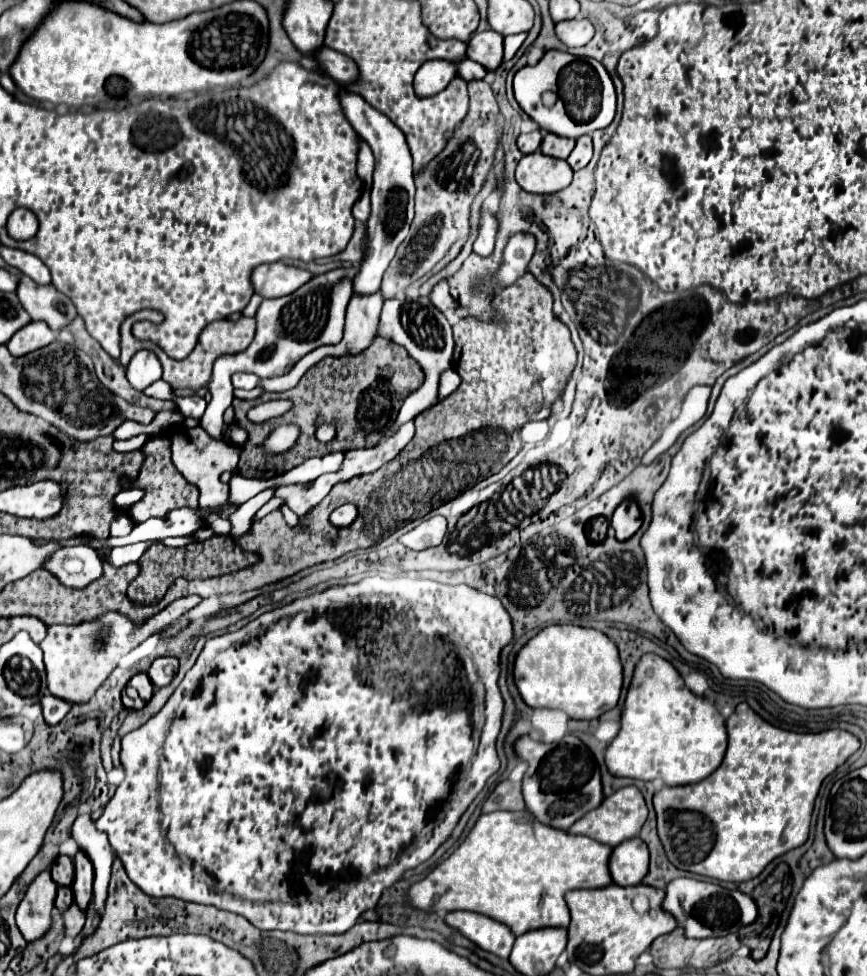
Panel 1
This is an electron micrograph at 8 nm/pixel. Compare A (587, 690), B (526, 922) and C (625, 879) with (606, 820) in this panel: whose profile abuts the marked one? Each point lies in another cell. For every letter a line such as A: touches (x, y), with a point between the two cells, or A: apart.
A: apart
B: touches (590, 837)
C: touches (624, 840)

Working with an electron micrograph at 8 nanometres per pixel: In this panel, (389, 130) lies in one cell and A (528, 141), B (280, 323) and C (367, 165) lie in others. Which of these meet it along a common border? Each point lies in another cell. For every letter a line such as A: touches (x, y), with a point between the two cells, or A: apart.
A: apart
B: touches (354, 276)
C: touches (373, 157)

